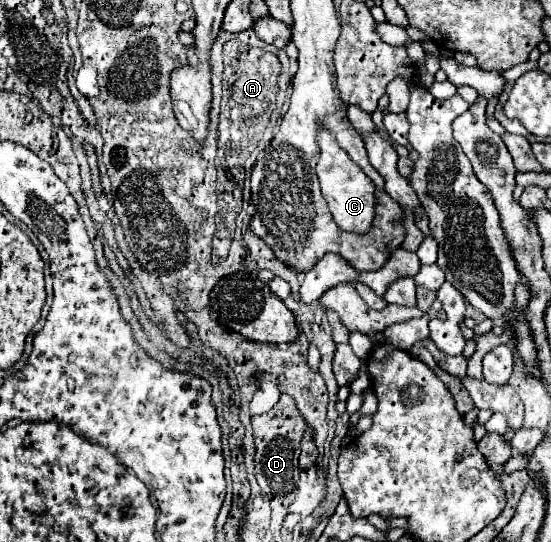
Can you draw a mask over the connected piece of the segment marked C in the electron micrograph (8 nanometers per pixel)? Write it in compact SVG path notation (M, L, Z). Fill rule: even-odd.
M319 124L317 144L319 144L319 150L321 150L321 156L319 156L319 162L317 162L317 176L319 176L319 182L321 182L323 198L329 204L329 210L333 214L335 224L339 224L339 228L343 228L345 232L353 232L353 234L369 232L371 224L375 220L375 204L377 204L375 184L347 156L347 152L343 152L343 148L339 148L337 140L323 128L323 124Z

